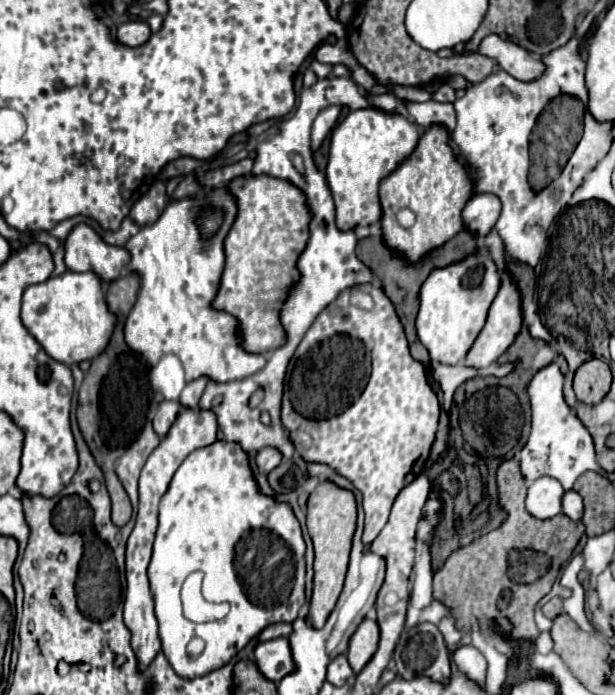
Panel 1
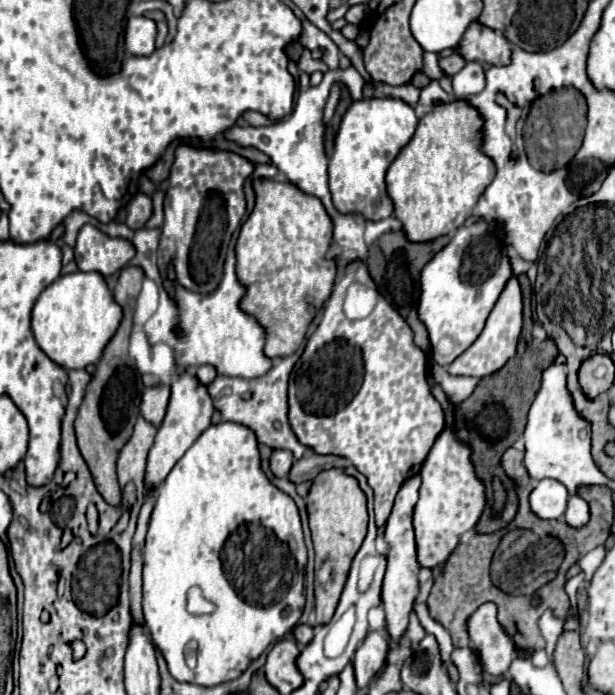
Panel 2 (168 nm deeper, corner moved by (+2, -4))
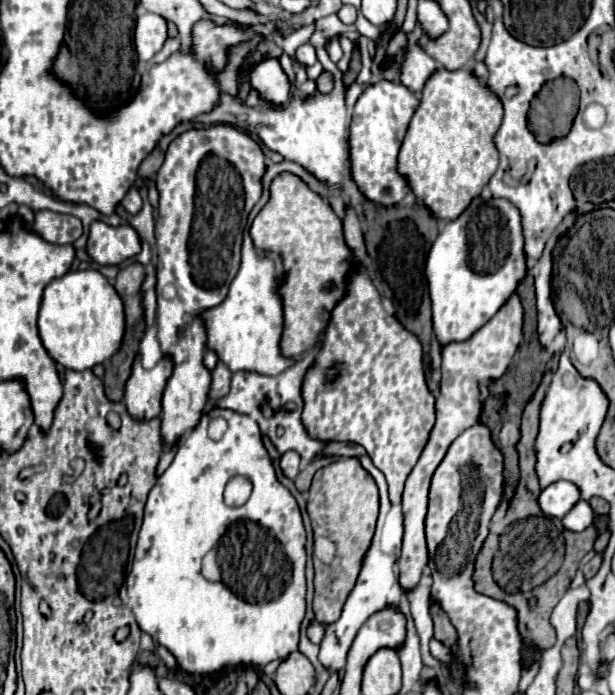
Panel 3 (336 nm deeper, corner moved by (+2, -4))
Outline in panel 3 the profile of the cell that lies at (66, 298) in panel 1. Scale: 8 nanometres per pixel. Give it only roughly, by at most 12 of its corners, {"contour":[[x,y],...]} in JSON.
{"contour":[[101,272],[47,284],[39,336],[89,370],[119,350],[123,302]]}

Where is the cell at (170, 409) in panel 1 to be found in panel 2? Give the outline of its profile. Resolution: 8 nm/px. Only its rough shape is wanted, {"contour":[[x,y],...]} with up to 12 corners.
{"contour":[[169,386],[143,392],[141,414],[155,428],[165,418]]}

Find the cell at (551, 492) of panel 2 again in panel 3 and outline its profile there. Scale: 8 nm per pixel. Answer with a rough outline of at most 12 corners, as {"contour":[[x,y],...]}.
{"contour":[[559,480],[541,492],[547,516],[563,518],[579,500],[573,482]]}

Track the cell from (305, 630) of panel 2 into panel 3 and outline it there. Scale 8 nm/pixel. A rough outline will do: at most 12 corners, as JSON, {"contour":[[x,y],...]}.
{"contour":[[311,622],[307,636],[313,644],[319,644],[325,636],[325,626]]}

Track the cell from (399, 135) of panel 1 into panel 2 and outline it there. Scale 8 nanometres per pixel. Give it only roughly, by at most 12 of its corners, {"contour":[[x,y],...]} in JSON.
{"contour":[[399,98],[353,102],[329,188],[341,214],[393,214],[385,172],[413,138]]}

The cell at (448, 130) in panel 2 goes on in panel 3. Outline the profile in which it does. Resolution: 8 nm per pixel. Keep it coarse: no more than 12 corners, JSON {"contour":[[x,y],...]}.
{"contour":[[437,68],[399,152],[433,216],[455,220],[499,164],[501,100]]}

